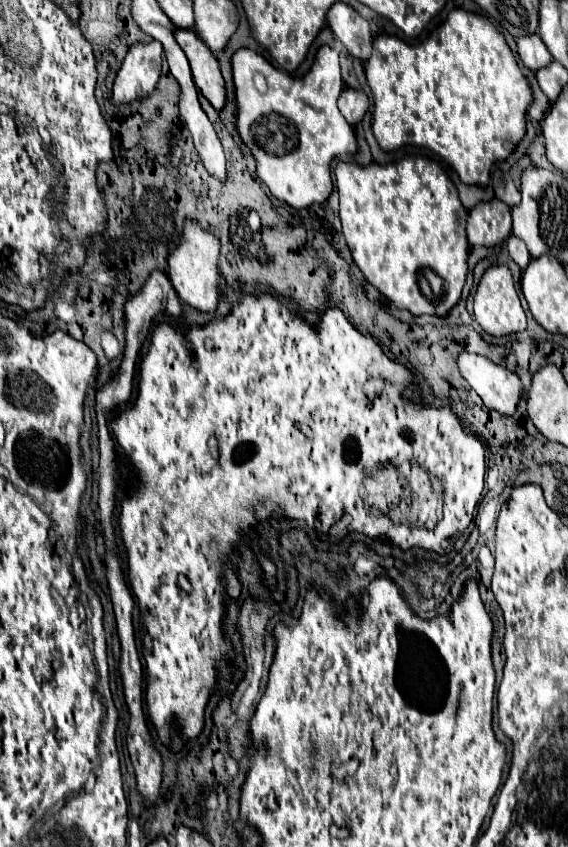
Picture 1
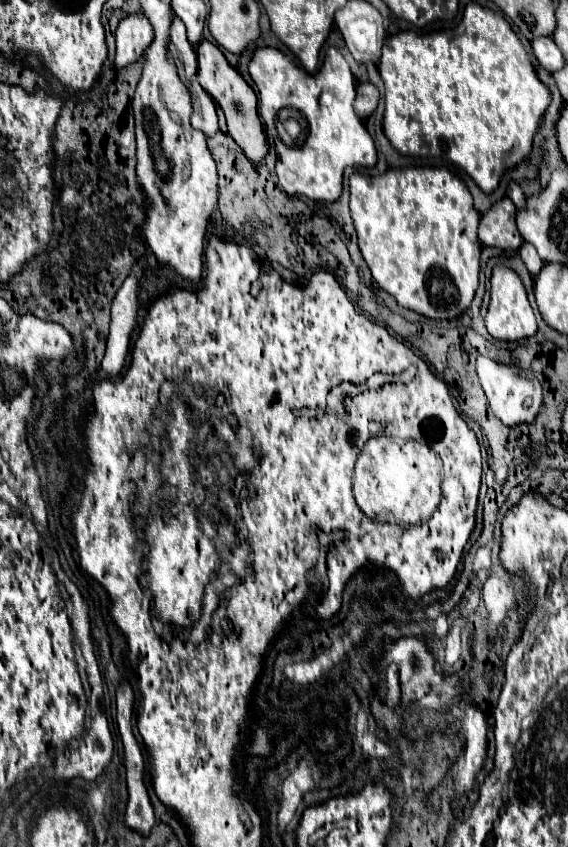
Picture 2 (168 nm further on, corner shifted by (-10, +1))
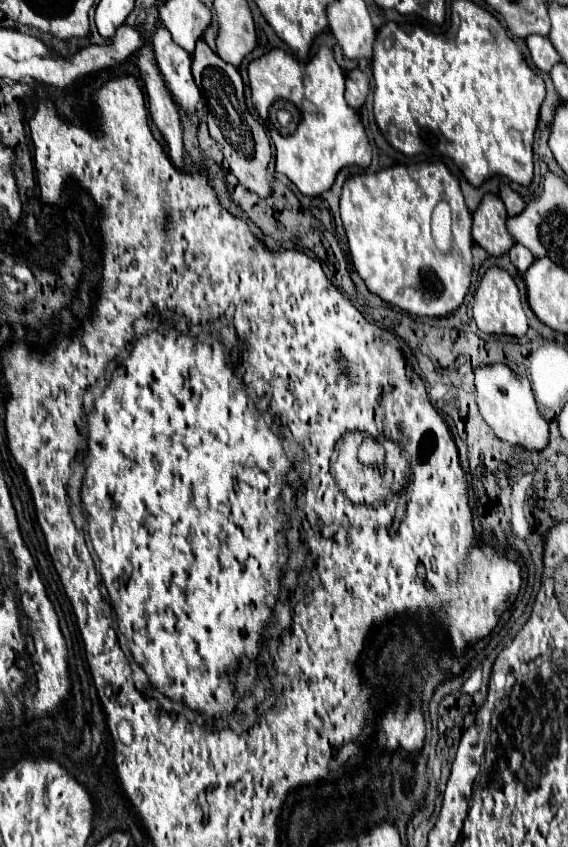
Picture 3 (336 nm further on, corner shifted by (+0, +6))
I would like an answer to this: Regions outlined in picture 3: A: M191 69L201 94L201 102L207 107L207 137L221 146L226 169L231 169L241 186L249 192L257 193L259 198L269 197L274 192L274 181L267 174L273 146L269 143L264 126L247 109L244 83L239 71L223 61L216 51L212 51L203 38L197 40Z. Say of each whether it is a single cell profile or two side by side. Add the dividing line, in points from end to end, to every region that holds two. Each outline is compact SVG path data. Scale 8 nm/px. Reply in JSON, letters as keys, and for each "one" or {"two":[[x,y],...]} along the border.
{"A":"one"}

